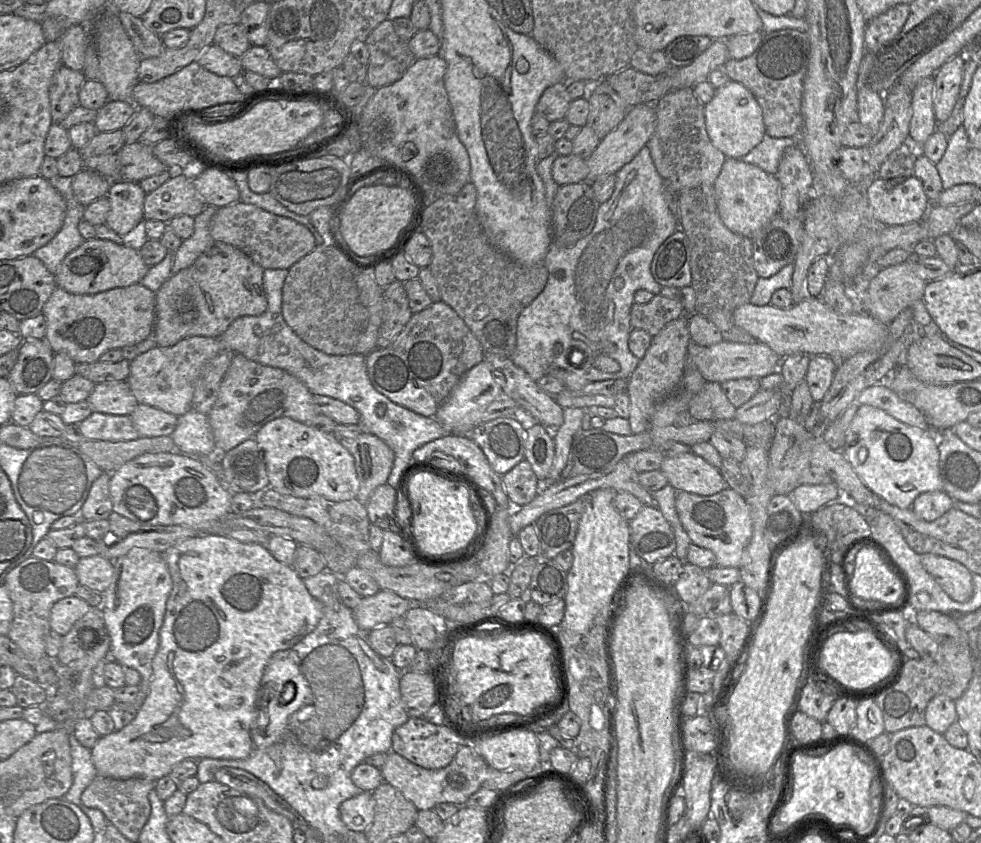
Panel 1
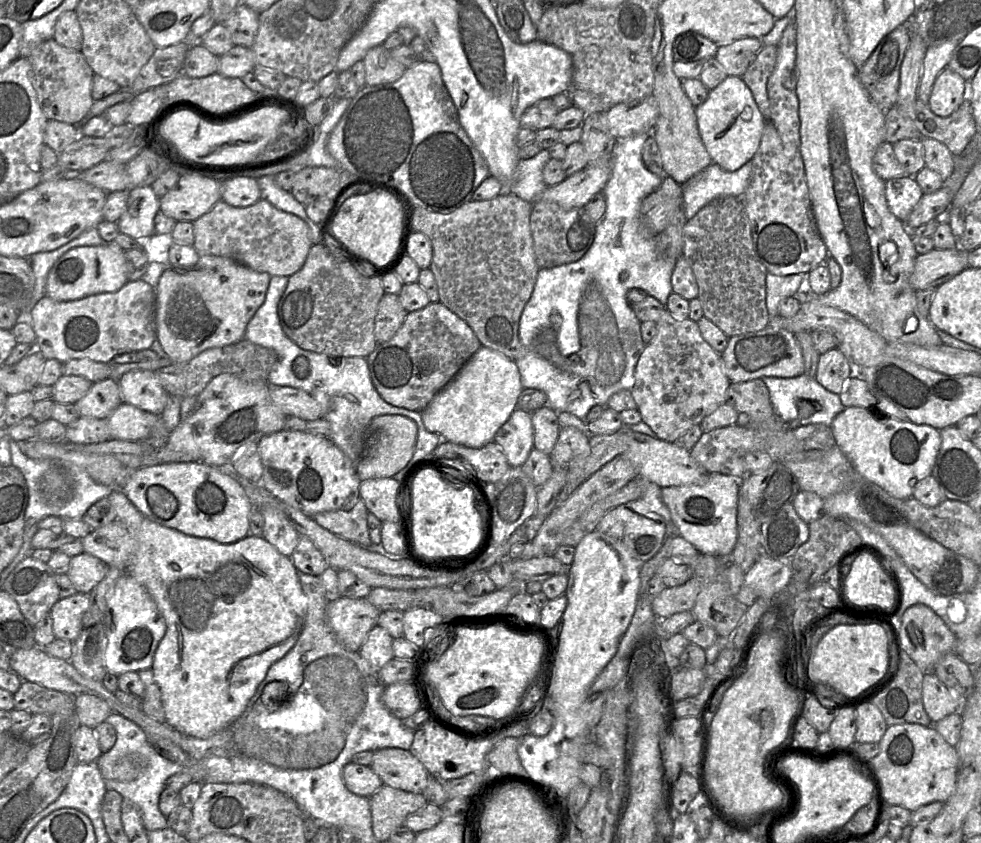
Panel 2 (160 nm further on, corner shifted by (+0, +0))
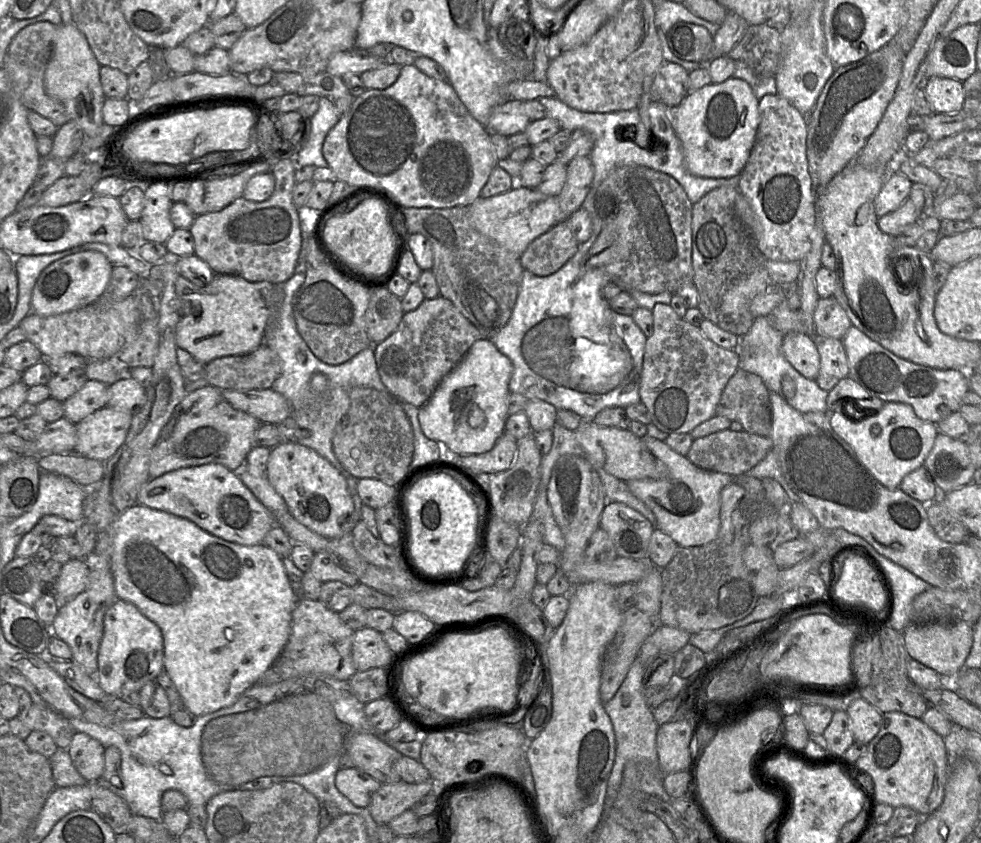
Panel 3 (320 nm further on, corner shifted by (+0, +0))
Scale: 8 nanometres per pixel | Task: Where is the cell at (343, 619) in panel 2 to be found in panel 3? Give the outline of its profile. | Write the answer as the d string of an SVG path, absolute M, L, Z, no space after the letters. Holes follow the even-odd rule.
M299 599L292 613L288 641L276 661L257 683L274 684L309 675L326 675L338 680L349 680L356 673L352 657L354 633L355 631L343 623L339 613L329 609L319 599Z

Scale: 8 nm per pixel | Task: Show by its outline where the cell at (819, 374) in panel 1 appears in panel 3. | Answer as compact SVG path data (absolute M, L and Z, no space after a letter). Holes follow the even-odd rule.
M815 336L820 355L820 369L815 381L826 391L832 390L849 374L848 358L842 339Z

